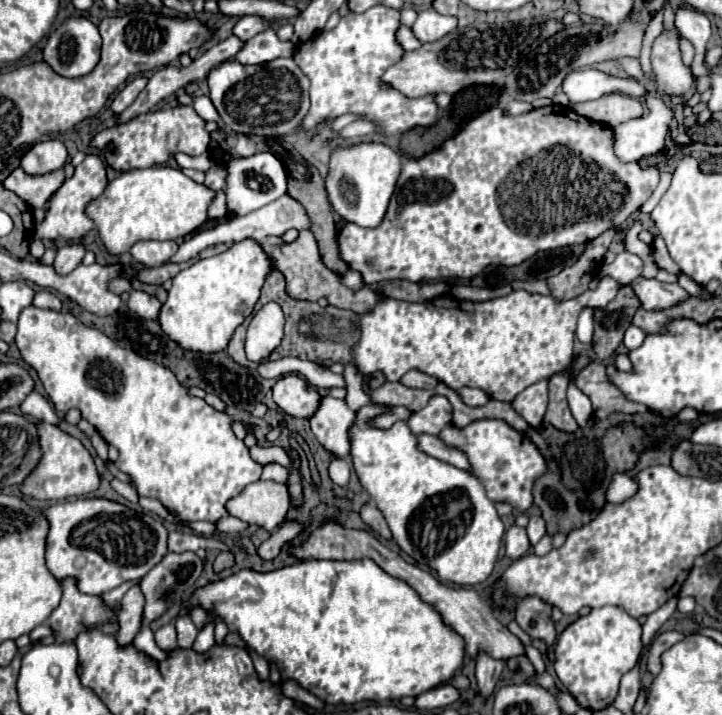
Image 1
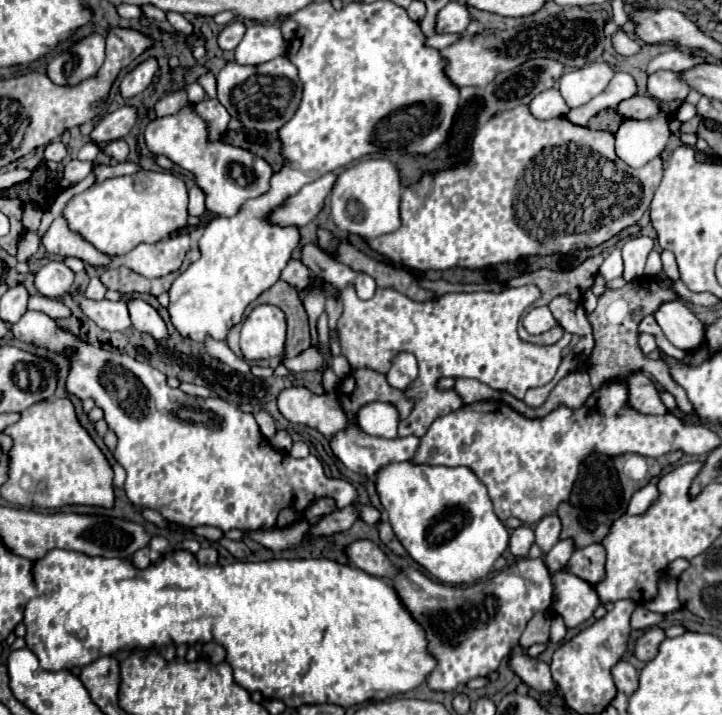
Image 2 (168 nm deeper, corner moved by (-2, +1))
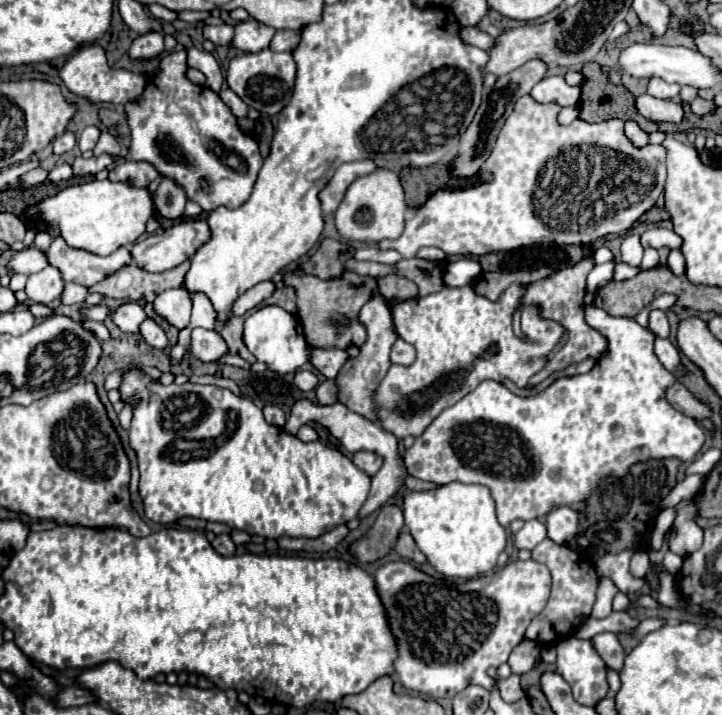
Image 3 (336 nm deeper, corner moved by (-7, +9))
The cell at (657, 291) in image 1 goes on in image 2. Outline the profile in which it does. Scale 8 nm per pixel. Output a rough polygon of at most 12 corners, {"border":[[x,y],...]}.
{"border":[[684,300],[654,312],[664,336],[682,350],[704,340],[704,326]]}

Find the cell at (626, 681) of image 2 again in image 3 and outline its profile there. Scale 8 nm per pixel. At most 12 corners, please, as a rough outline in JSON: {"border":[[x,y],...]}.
{"border":[[613,632],[595,634],[591,644],[609,668],[621,668],[625,652]]}

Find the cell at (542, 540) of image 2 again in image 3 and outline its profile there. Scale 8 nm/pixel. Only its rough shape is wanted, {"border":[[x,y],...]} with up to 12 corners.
{"border":[[571,506],[547,516],[547,534],[565,544],[579,534],[585,514]]}

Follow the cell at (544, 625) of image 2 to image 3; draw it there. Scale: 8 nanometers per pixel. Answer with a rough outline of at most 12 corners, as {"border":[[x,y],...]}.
{"border":[[523,640],[509,656],[517,676],[533,668],[539,646]]}

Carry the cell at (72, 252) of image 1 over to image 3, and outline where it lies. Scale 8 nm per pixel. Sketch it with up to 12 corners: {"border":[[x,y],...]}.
{"border":[[57,268],[29,276],[25,294],[35,304],[51,304],[65,284]]}

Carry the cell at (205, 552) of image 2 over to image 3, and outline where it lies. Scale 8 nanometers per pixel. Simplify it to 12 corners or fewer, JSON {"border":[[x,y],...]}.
{"border":[[219,534],[213,548],[223,556],[233,556],[235,546],[231,536]]}

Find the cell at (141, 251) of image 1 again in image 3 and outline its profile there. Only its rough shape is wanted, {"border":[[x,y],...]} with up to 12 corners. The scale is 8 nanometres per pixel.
{"border":[[181,220],[133,244],[139,268],[165,272],[209,238],[207,220]]}

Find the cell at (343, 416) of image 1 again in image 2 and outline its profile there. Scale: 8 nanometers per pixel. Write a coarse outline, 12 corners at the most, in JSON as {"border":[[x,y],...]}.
{"border":[[354,418],[330,438],[352,472],[374,476],[390,462],[410,460],[418,436],[378,438]]}

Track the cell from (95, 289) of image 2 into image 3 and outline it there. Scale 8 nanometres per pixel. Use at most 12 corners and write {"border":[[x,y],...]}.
{"border":[[65,284],[61,304],[81,304],[87,298],[87,288]]}

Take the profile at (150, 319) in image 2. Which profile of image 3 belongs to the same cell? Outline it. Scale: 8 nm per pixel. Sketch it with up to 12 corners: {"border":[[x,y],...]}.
{"border":[[149,318],[141,324],[147,346],[163,350],[169,344],[163,332]]}

